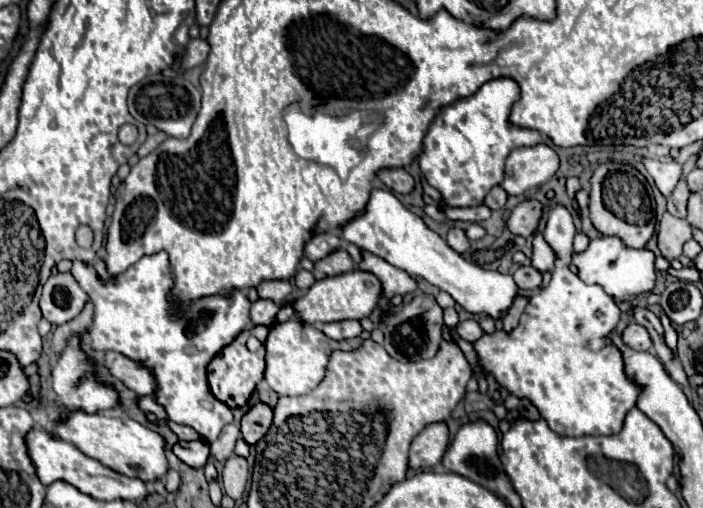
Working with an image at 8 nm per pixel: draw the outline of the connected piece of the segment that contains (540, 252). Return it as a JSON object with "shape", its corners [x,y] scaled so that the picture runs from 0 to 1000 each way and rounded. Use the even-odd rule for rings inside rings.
{"shape":[[[774,411],[768,443],[765,443],[765,451],[760,459],[760,470],[757,470],[757,526],[765,530],[771,541],[780,537],[780,533],[785,537],[788,522],[791,522],[791,510],[794,510],[788,490],[771,467],[771,455],[777,447],[777,427],[780,427],[780,411]]]}

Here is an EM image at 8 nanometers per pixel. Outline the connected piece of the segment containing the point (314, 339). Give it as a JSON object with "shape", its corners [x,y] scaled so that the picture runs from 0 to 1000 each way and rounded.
{"shape":[[[415,624],[407,636],[393,636],[381,656],[381,667],[376,675],[378,683],[376,742],[395,778],[413,778],[413,781],[435,778],[444,766],[450,766],[461,746],[467,707],[475,691],[501,691],[501,687],[509,687],[512,679],[515,679],[512,663],[501,671],[467,671],[461,656],[455,656],[444,640],[427,640],[427,632]]]}

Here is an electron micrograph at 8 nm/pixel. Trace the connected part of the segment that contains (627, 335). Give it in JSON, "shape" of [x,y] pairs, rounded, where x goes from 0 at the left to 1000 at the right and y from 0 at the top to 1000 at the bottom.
{"shape":[[[896,636],[896,640],[888,648],[885,667],[888,667],[888,675],[890,675],[893,683],[899,683],[899,687],[905,687],[905,691],[922,691],[922,687],[927,687],[929,675],[925,659],[922,659],[922,652],[919,652],[916,644],[905,640],[905,636]]]}

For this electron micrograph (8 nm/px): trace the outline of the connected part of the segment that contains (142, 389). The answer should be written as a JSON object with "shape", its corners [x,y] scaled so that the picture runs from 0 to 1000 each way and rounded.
{"shape":[[[151,695],[151,722],[156,726],[156,734],[171,746],[182,766],[193,770],[196,778],[213,778],[219,781],[225,770],[225,754],[219,742],[219,730],[211,726],[208,719],[188,711],[182,703],[176,703],[174,695]]]}

